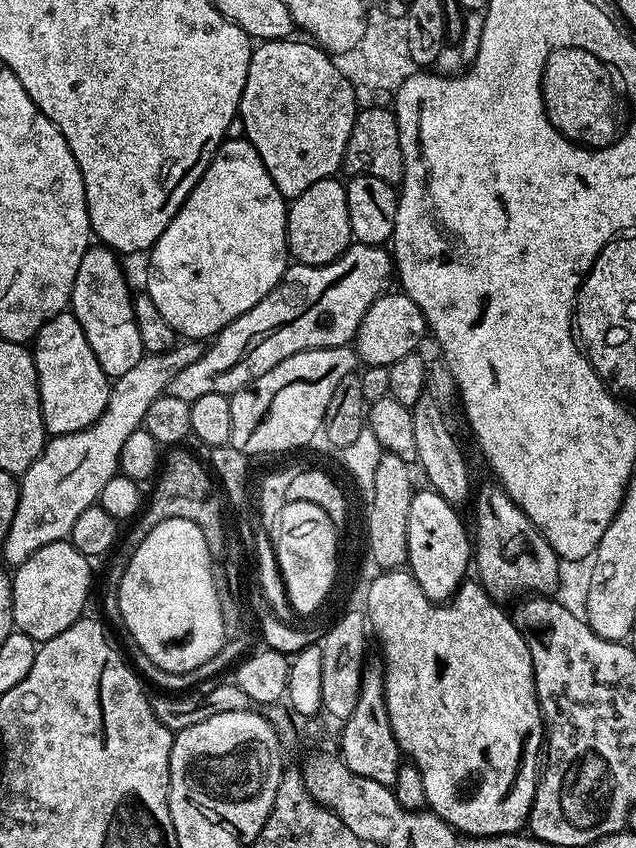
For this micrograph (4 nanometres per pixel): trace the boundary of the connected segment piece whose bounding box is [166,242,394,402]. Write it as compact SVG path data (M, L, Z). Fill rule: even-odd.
M359 242L353 243L348 251L329 264L314 266L289 263L276 288L270 290L270 294L266 294L266 298L262 298L258 306L246 310L246 314L234 318L234 322L230 322L221 332L216 333L202 358L191 363L168 384L167 395L189 402L202 398L202 394L222 394L231 397L233 392L266 374L266 370L274 370L278 362L302 350L345 347L349 342L355 341L358 326L362 318L366 318L366 310L370 310L374 301L389 287L388 279L393 279L393 276L394 261L389 249Z

